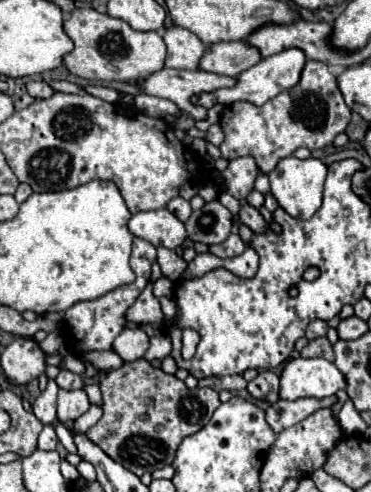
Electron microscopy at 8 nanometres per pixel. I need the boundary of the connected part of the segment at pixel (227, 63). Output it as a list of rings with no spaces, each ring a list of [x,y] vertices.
[[[218,42],[210,44],[204,52],[198,70],[214,72],[220,76],[236,76],[246,68],[252,68],[262,58],[254,46],[246,42]]]

